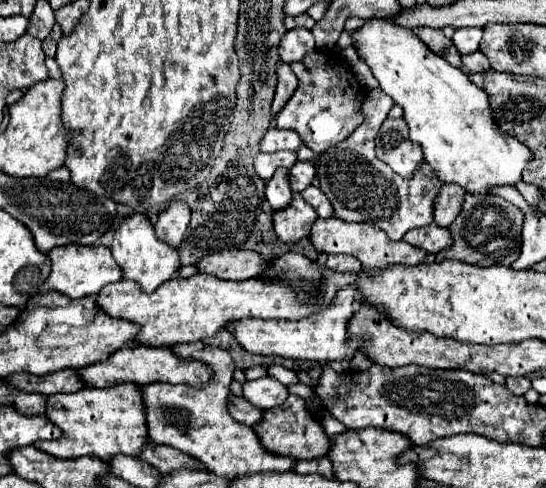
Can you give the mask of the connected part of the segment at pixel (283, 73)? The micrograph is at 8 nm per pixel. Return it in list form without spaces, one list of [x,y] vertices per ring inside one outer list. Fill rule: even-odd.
[[[279,62],[277,64],[277,90],[275,90],[275,100],[273,100],[273,106],[271,106],[271,114],[277,116],[283,106],[287,104],[287,100],[293,96],[295,88],[297,88],[297,76],[291,72],[289,64],[285,62]]]

